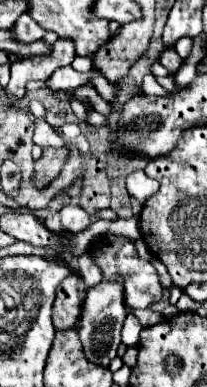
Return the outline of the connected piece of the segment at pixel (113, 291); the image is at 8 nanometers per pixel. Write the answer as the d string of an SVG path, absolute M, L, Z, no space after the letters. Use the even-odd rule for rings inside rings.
M101 282L87 292L79 320L79 338L83 342L83 352L87 354L89 362L97 366L109 366L109 362L117 356L117 346L121 344L121 326L125 316L127 308L123 306L121 282Z

